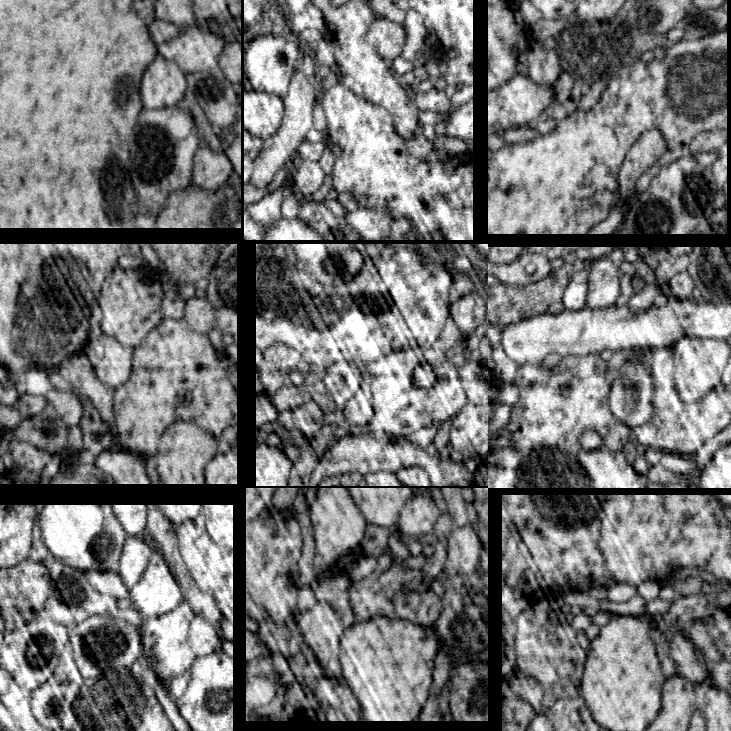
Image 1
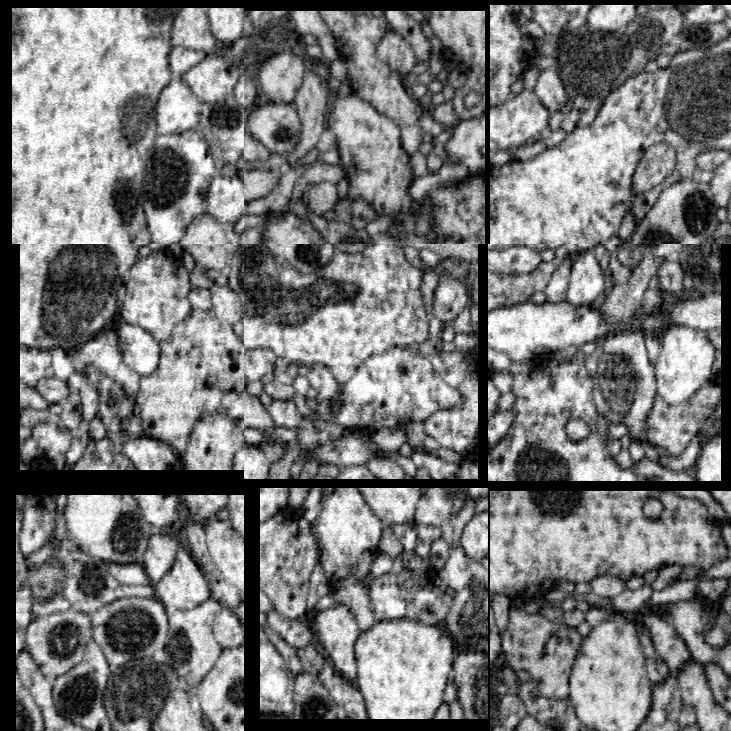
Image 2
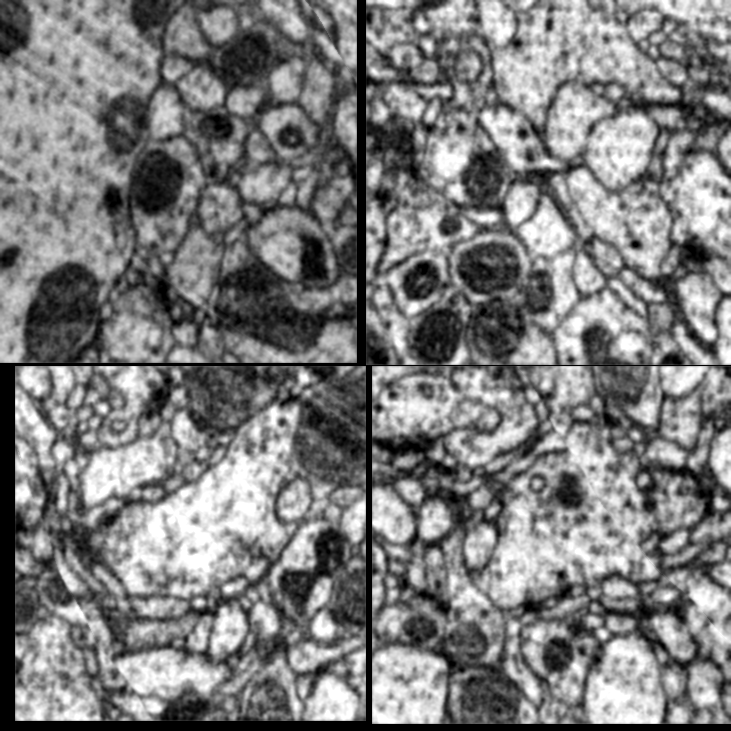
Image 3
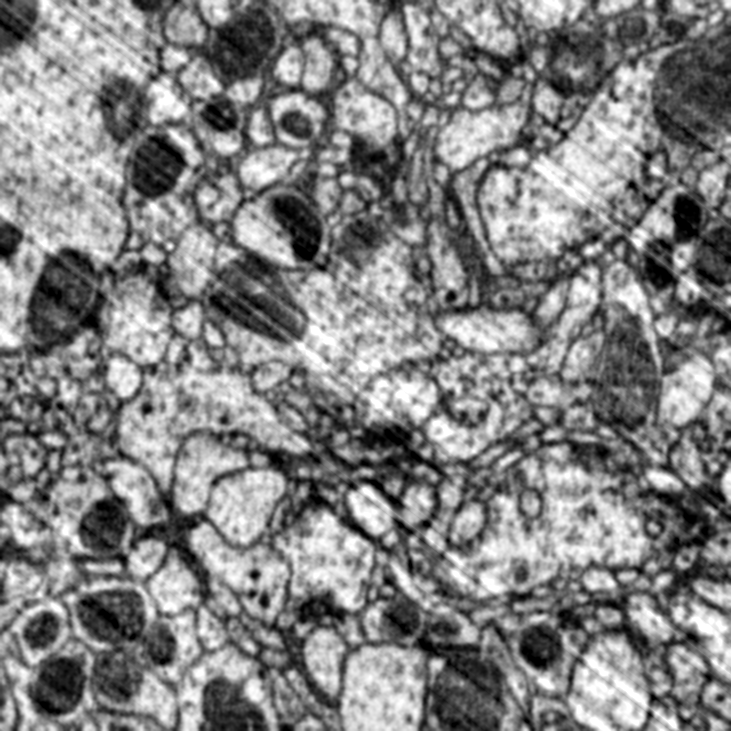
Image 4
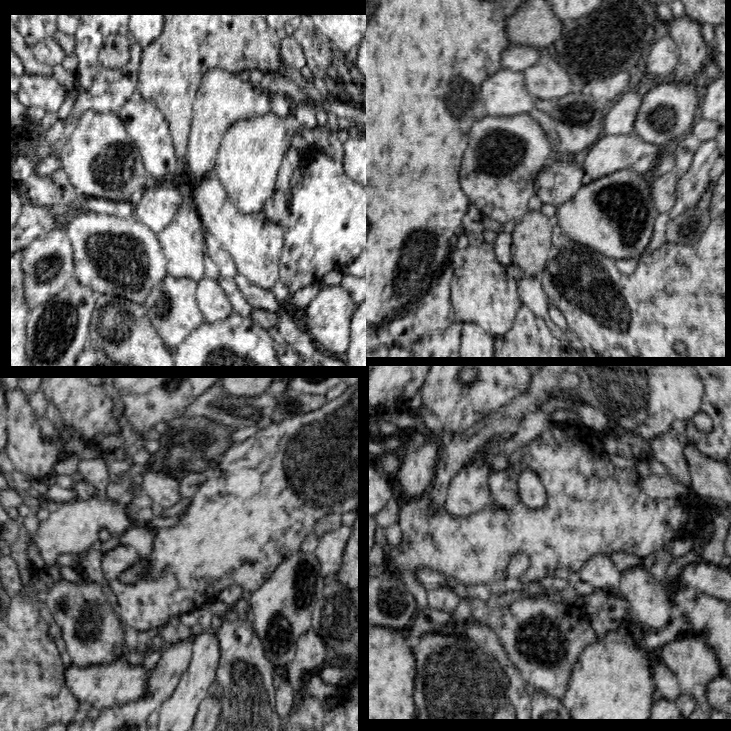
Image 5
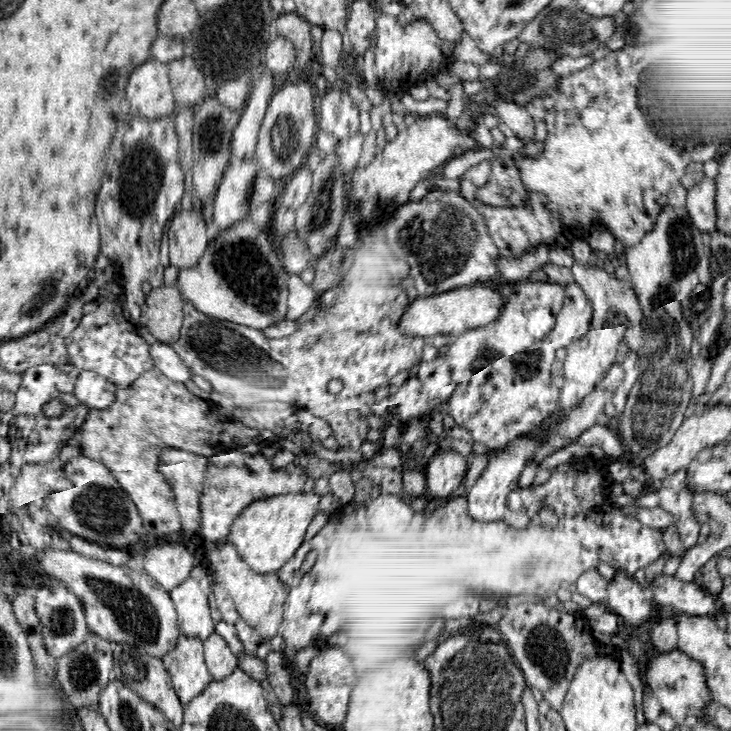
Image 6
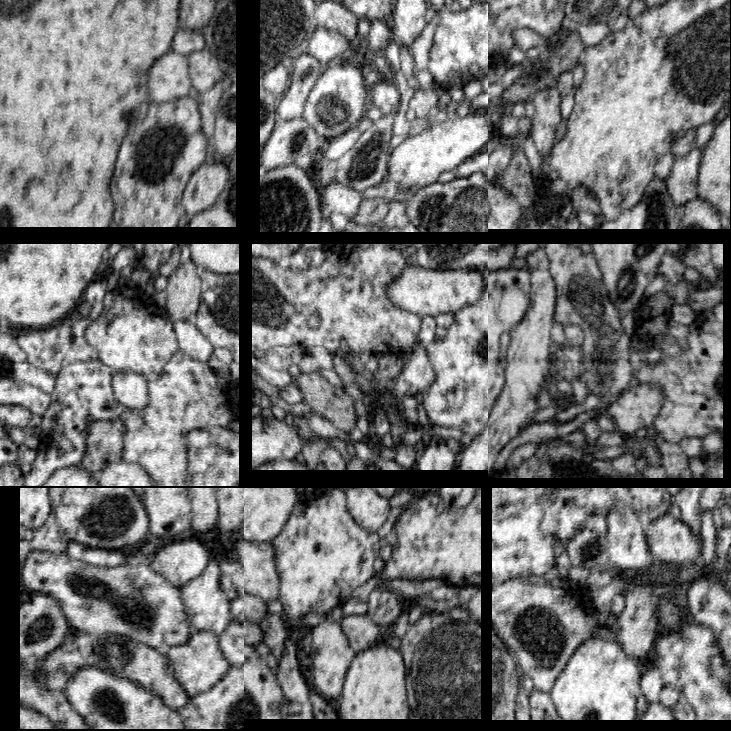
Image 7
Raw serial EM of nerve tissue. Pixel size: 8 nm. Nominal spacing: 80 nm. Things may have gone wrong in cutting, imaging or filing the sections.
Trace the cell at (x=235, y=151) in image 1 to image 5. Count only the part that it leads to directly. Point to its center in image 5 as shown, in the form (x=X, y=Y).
(x=611, y=154)

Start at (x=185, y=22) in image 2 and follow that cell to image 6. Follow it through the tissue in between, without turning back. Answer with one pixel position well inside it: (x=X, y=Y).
(x=179, y=16)

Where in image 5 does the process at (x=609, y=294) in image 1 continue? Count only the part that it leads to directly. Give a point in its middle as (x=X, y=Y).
(x=177, y=717)

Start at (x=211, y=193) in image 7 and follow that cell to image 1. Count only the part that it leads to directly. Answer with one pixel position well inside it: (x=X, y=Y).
(x=211, y=168)

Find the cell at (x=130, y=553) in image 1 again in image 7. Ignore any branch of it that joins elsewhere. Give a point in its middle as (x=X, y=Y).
(x=181, y=561)

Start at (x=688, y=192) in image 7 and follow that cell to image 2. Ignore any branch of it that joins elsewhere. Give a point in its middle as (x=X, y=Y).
(x=730, y=172)

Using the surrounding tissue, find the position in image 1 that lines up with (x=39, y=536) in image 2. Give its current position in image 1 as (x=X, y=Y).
(x=13, y=546)

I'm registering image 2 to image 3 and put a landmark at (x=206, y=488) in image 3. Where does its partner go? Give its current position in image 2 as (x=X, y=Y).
(x=570, y=154)

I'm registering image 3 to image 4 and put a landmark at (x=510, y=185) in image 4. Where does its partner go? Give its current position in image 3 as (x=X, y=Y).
(x=148, y=524)

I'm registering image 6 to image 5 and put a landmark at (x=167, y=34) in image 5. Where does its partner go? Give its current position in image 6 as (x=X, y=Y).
(x=117, y=404)

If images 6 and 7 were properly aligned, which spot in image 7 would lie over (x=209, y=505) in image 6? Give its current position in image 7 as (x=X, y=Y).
(x=223, y=492)

